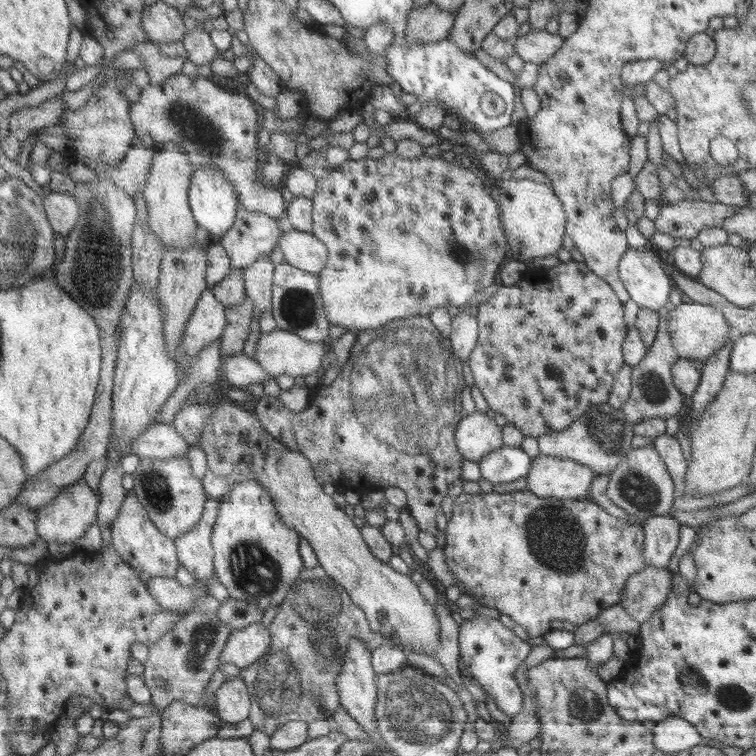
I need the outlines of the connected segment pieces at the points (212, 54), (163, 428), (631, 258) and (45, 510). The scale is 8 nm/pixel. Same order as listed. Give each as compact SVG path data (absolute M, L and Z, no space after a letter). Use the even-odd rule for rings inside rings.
M186 29L182 46L186 50L187 60L198 67L210 65L221 55L220 50L214 46L210 34L203 29Z
M152 423L129 443L131 454L142 459L167 460L188 453L189 445L171 424Z
M629 247L619 262L619 275L639 308L658 312L668 302L672 276L662 270L654 250Z
M81 479L77 484L64 488L64 492L54 502L46 504L36 511L36 531L38 531L39 538L47 544L50 542L74 543L77 538L84 536L84 532L92 524L96 523L98 503L98 496L94 494L94 490L88 486L84 479Z

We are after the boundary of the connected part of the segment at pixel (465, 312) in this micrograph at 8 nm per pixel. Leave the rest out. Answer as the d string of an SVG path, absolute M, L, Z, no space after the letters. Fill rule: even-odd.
M468 307L460 308L460 312L452 320L450 340L455 345L456 356L468 360L472 350L476 348L479 336L477 318L470 314Z

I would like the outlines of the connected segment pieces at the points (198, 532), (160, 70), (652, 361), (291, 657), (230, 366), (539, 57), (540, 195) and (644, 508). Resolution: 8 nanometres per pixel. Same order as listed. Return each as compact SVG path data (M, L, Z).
M212 498L208 500L207 506L203 509L203 516L199 520L199 524L196 524L196 527L188 531L187 534L177 536L174 539L180 565L188 569L188 572L191 572L195 580L210 578L214 574L215 555L214 550L212 550L212 544L210 544L210 534L214 532L212 526L215 526L218 519L219 504L220 500L218 499Z
M148 40L146 42L136 42L132 46L132 51L141 58L145 58L146 73L150 77L150 86L160 86L168 78L181 73L185 58L166 56L160 52L156 43Z
M658 314L658 320L658 330L654 342L648 347L640 364L631 368L631 396L621 408L621 412L626 414L627 420L634 426L649 419L662 418L666 420L678 416L684 407L682 393L674 386L672 378L672 363L676 362L679 356L667 331L667 321L662 326L660 314Z
M304 568L304 576L300 576L300 580L296 580L293 584L294 596L289 592L284 602L280 603L279 609L277 610L276 616L270 625L268 626L268 632L270 636L273 638L273 643L270 643L270 648L266 655L262 655L260 659L258 659L254 664L249 667L243 668L242 672L240 672L240 677L245 680L244 683L247 683L249 693L252 696L252 710L251 710L251 721L254 727L254 730L261 730L265 732L266 735L272 737L272 733L276 731L276 729L280 728L280 725L290 722L290 721L304 721L309 723L313 720L326 720L332 719L334 713L337 710L341 710L341 704L339 700L339 693L336 687L336 677L338 677L338 673L340 673L340 669L344 666L344 653L346 653L346 648L350 638L354 637L361 641L366 641L369 644L370 650L376 650L376 647L380 647L382 645L388 645L388 647L396 647L402 650L406 650L406 648L402 648L400 644L394 644L390 638L386 638L386 636L382 636L380 632L376 632L371 628L370 622L367 620L366 613L353 601L350 597L350 594L339 585L332 577L329 576L314 576L312 569Z
M244 353L232 354L230 358L226 358L224 364L220 366L220 373L231 388L253 388L257 391L264 384L264 380L269 378L268 371L256 359L250 358Z
M530 31L526 35L516 36L512 41L514 50L524 63L542 66L562 47L564 39L558 34L544 31Z
M500 179L498 200L506 225L508 248L512 250L510 258L529 261L535 257L558 254L562 246L562 236L566 232L564 226L567 214L564 214L563 203L552 187L533 180Z
M652 444L628 452L619 467L609 474L609 481L607 495L610 499L628 514L638 518L647 519L668 514L679 497L663 458L659 456Z

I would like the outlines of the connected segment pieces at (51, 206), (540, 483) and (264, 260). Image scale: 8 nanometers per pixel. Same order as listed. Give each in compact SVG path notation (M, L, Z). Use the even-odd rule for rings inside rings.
M51 191L43 198L43 208L51 220L52 228L64 237L74 230L78 223L78 202L70 194Z
M540 454L526 476L527 491L544 498L589 500L597 476L588 466L576 461Z
M266 254L242 270L247 296L263 313L270 312L273 308L272 279L274 269L275 266L272 264L270 256Z

